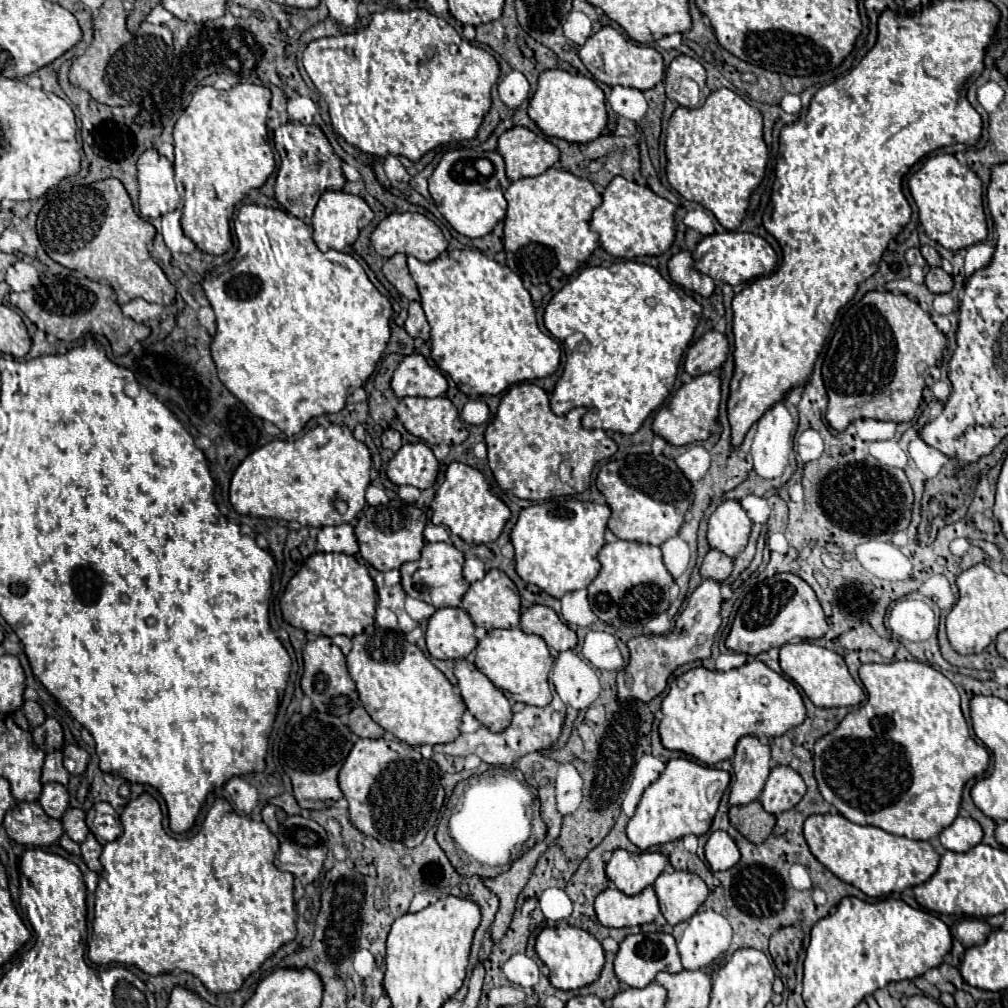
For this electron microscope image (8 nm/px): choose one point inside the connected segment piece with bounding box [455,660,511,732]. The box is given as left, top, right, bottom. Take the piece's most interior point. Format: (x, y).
(484, 701)

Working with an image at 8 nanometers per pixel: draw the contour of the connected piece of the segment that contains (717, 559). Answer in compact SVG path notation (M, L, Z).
M709 550L699 572L705 580L723 582L731 574L731 570L733 570L733 560L729 556L725 556L723 552L717 552L717 550Z

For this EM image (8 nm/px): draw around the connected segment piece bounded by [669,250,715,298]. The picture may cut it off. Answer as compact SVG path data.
M683 250L683 252L675 254L675 256L669 260L669 276L671 276L671 280L673 280L675 284L691 290L691 292L701 294L703 298L713 296L713 292L715 292L715 282L713 282L709 276L693 270L691 264L693 264L691 252L685 252L685 250Z

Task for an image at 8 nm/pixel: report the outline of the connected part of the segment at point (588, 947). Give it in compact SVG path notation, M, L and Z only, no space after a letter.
M575 926L543 928L537 936L535 952L551 970L549 980L559 990L575 990L575 988L595 982L605 964L605 952L603 952L601 942L595 940L595 936L591 936L587 930L575 928Z

